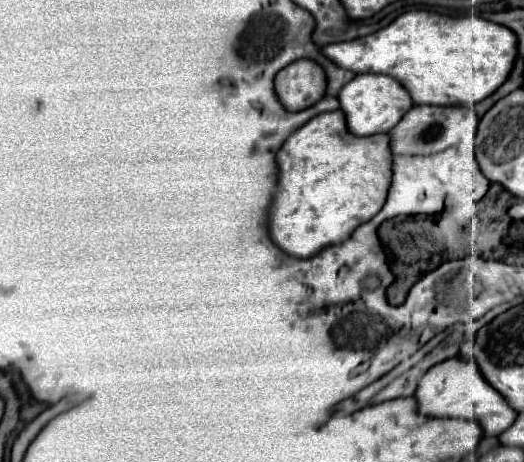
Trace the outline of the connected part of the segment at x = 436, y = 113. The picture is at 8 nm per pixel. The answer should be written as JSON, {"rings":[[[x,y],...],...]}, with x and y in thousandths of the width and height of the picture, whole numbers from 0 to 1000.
{"rings":[[[790,229],[752,277],[748,277],[748,329],[752,333],[832,333],[870,312],[889,268],[912,273],[912,251],[901,234],[882,229]]]}

